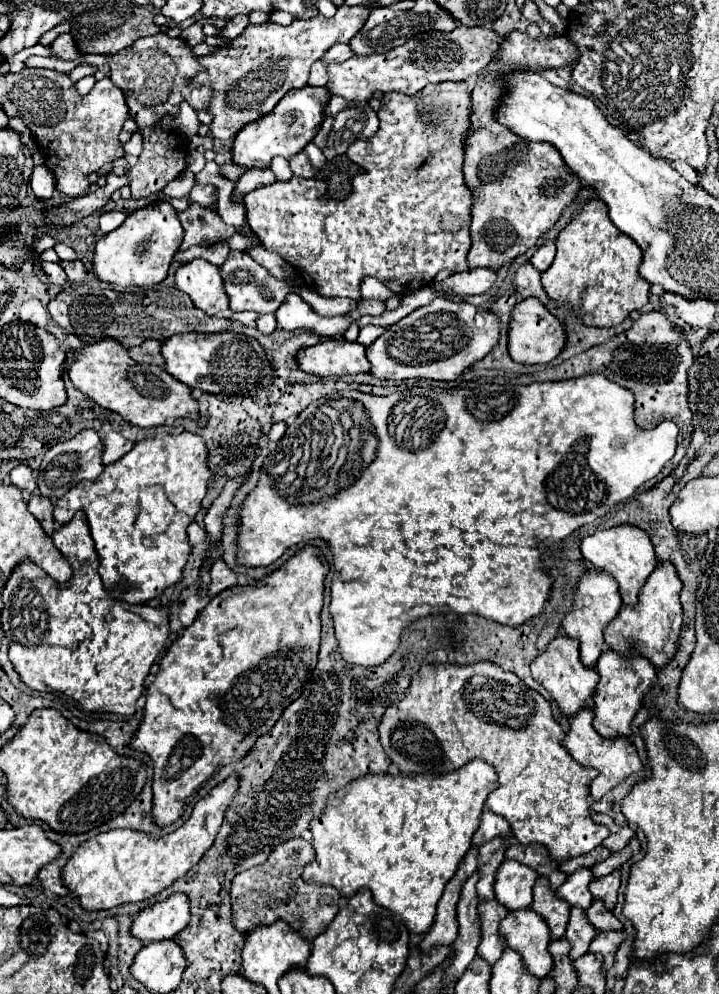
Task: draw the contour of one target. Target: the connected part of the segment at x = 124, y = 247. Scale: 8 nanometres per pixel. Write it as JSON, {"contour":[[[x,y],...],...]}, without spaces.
{"contour":[[[154,202],[150,206],[144,206],[144,208],[130,212],[128,218],[122,222],[122,226],[112,230],[110,234],[104,234],[96,242],[92,266],[94,266],[96,276],[104,282],[110,282],[110,284],[116,284],[122,288],[134,288],[134,286],[150,288],[150,286],[154,286],[166,278],[170,262],[180,248],[180,242],[182,242],[182,224],[176,216],[176,210],[168,202]]]}

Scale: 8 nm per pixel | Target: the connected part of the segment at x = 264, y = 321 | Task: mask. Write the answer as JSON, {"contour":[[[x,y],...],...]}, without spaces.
{"contour":[[[266,314],[266,316],[260,316],[256,320],[256,328],[262,332],[262,334],[272,334],[276,330],[276,318],[274,314]]]}

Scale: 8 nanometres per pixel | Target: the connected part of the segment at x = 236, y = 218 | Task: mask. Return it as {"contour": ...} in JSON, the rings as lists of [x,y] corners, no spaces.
{"contour":[[[218,195],[217,209],[222,220],[228,225],[240,227],[246,222],[245,206],[231,203],[230,195]]]}

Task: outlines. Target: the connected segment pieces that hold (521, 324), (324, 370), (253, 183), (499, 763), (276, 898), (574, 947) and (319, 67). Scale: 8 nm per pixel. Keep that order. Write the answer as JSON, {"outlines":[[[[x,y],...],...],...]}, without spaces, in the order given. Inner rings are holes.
{"outlines":[[[[522,300],[512,310],[512,322],[508,332],[508,352],[514,362],[522,364],[546,364],[552,362],[566,344],[564,324],[544,306],[540,300]]],[[[328,338],[316,346],[298,352],[300,370],[320,378],[338,378],[342,374],[370,372],[366,346],[344,338]]],[[[266,168],[266,170],[248,170],[248,172],[244,172],[236,182],[234,182],[234,190],[232,190],[232,196],[246,196],[252,188],[258,188],[258,186],[262,186],[262,184],[270,184],[270,182],[274,182],[276,180],[276,176],[274,176],[274,172],[270,170],[270,168]]],[[[480,662],[472,666],[422,666],[422,670],[414,676],[404,700],[400,700],[396,706],[390,706],[382,716],[378,734],[386,756],[404,776],[444,776],[462,768],[470,760],[486,760],[492,764],[500,786],[488,796],[486,806],[494,814],[500,814],[508,820],[512,834],[520,844],[528,846],[538,842],[548,848],[550,858],[556,862],[588,854],[600,846],[606,836],[610,836],[608,828],[594,824],[590,816],[588,794],[590,782],[594,776],[598,776],[596,770],[584,768],[568,754],[562,744],[566,734],[554,720],[546,698],[528,688],[518,676],[514,676],[514,672],[506,672],[496,664]]],[[[292,838],[278,844],[266,862],[244,870],[232,880],[232,924],[238,932],[250,934],[260,926],[270,926],[276,920],[290,924],[306,942],[320,936],[334,916],[340,912],[340,894],[332,886],[316,886],[302,880],[306,864],[314,862],[314,848],[304,838]]],[[[572,908],[570,910],[570,922],[568,922],[566,934],[564,934],[564,938],[570,942],[568,956],[570,956],[572,962],[588,952],[588,946],[590,946],[594,936],[596,936],[596,930],[588,924],[584,910]]],[[[318,60],[318,62],[314,62],[314,68],[310,70],[308,84],[310,86],[326,86],[326,82],[328,82],[328,66],[322,60]]]]}

